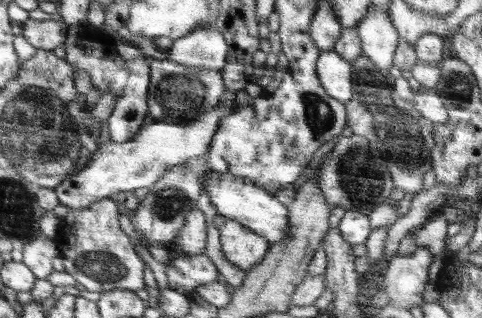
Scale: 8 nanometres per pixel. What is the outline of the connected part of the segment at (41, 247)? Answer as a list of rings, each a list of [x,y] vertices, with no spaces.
[[[41,234],[24,245],[21,262],[30,268],[37,280],[43,280],[53,272],[52,259],[59,256],[58,242]]]

